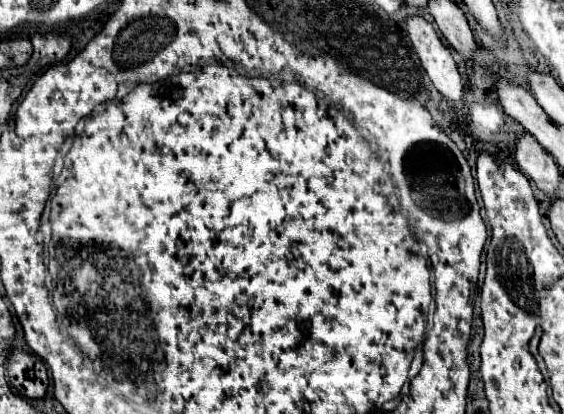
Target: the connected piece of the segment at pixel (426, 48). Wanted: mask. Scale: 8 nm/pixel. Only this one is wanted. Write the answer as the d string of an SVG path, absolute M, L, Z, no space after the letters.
M420 16L410 18L406 24L408 24L414 50L420 56L420 62L428 72L436 90L450 102L462 102L464 88L462 88L462 78L458 74L456 62L450 50L440 42L432 24L428 24Z

